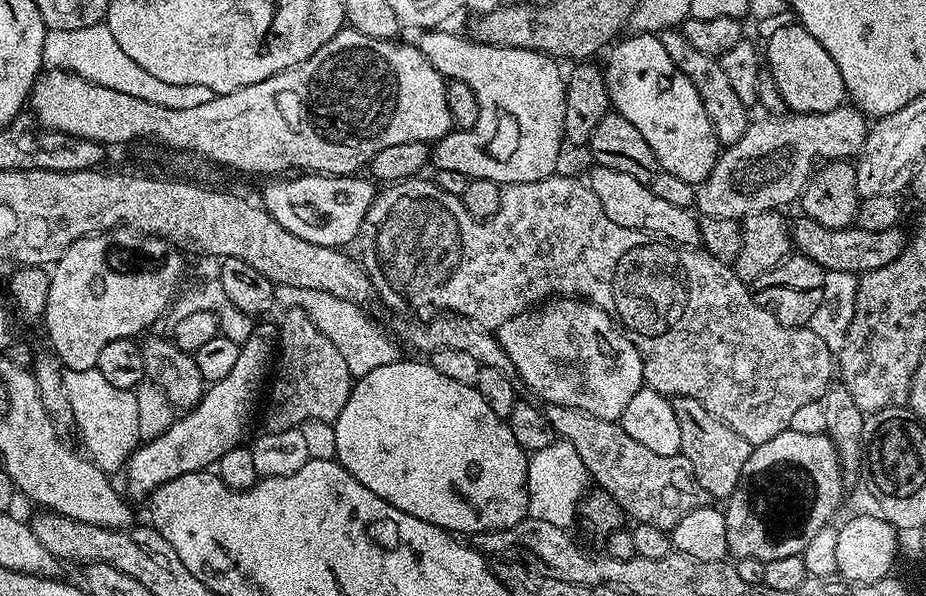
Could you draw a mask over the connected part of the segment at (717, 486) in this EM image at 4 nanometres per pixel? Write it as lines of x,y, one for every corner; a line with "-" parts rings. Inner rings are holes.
685,396
671,397
674,418
678,418
678,431
682,433
680,456
692,470
696,481
705,488
709,497
727,498
738,486
742,466
746,466
746,458
750,458
753,445
742,438
742,434
734,434
726,422
714,418
710,410
702,406
702,402
694,402
694,398

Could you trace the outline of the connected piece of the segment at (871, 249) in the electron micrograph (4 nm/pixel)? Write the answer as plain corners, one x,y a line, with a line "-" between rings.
803,214
797,215
797,220
794,219
790,224
792,233
792,243
795,251
799,255
810,258
814,262
818,262
818,266
822,266
825,272
830,271
846,271
853,274
863,274
870,270
876,270
882,266
886,266
898,258
902,254
902,250
908,245
909,233
903,232
903,227
897,226
890,230
862,230
858,227
851,228
827,228
822,226
822,222
814,222
809,216

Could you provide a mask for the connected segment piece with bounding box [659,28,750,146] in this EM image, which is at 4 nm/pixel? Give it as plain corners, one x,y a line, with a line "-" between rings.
676,28
666,29
659,33
659,37
662,46
666,46
666,54
670,54
670,62
674,62
674,66
678,66
678,70
682,70
682,74
686,74
686,78
690,78
694,90
698,90
698,98
702,98
702,106
710,118
717,141
724,146
738,142
738,138
742,138
742,134
746,134
748,129
750,108
749,105
742,102
742,98
738,98
738,93
730,87
730,82
722,70
719,59
702,54
702,50
694,50
694,46
690,46
690,42
686,42
683,31

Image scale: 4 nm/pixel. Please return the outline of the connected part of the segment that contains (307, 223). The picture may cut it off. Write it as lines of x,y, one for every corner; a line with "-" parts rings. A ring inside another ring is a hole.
296,174
291,178
272,178
265,183
268,185
264,188
262,206
272,215
274,222
286,226
290,234
318,246
343,249
348,246
344,244
351,240
353,243
359,237
362,218
366,218
366,210
377,194
373,181
362,177
360,174

